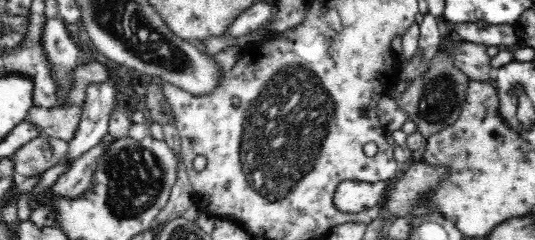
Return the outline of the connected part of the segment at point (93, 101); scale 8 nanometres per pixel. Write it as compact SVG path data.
M121 80L105 83L85 81L85 101L82 104L81 121L74 136L67 142L68 151L65 158L68 160L68 169L66 171L74 166L74 162L84 152L98 145L104 136L109 134L108 120L117 100L116 86L122 84Z

